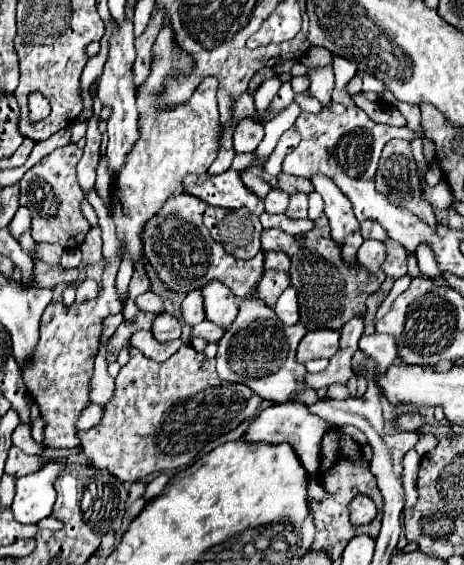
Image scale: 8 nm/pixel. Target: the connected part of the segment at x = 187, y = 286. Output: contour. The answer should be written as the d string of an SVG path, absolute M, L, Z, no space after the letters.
M176 195L170 197L164 207L146 221L142 231L142 251L148 265L156 271L158 279L164 283L164 287L172 293L190 293L196 289L202 289L208 281L216 279L230 287L230 291L242 299L252 285L256 285L264 273L262 261L264 253L258 253L254 259L238 259L232 253L228 253L218 241L210 237L210 231L202 223L204 201L196 201L196 197L184 197Z

